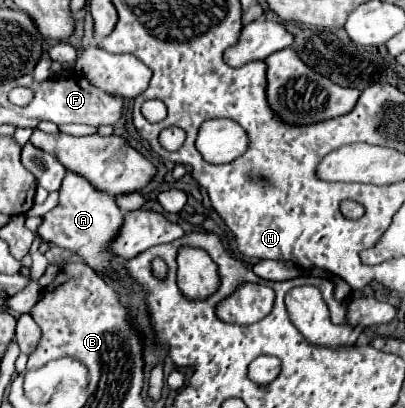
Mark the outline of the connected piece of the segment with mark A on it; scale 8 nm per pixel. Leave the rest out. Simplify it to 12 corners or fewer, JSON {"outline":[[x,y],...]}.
{"outline":[[67,171],[39,235],[113,277],[115,199]]}

